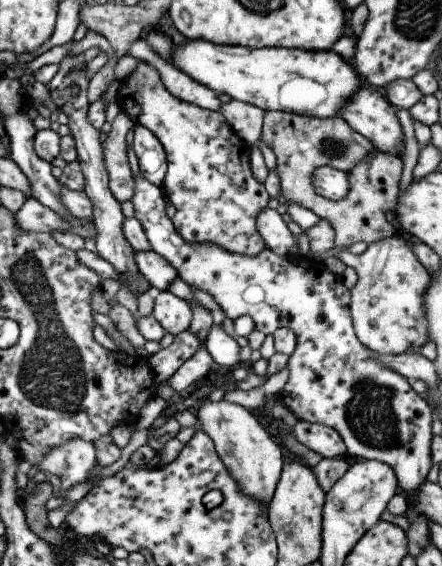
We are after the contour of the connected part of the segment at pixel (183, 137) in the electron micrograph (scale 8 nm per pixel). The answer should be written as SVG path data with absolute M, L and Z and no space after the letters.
M141 59L137 71L134 70L121 82L115 102L119 108L125 109L131 118L135 118L136 123L149 129L161 142L167 161L167 171L161 188L165 191L166 199L177 210L171 219L177 233L191 244L217 245L229 253L240 254L241 257L261 255L267 245L257 231L257 215L261 209L268 208L270 196L265 185L253 177L250 146L237 136L225 117L217 111L208 111L173 97L163 86L157 69Z

